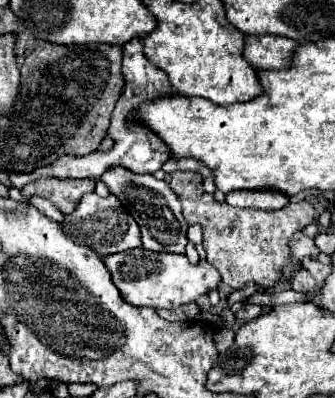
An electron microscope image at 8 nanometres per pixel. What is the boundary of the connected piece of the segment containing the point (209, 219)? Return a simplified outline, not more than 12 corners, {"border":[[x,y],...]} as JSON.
{"border":[[172,172],[208,262],[240,290],[276,286],[292,234],[318,218],[308,200],[232,208],[200,172]]}

